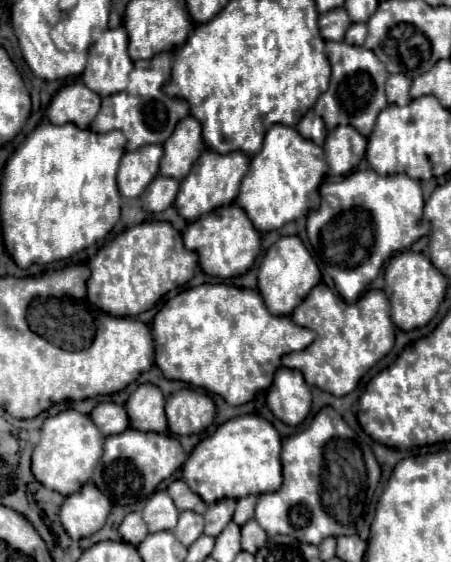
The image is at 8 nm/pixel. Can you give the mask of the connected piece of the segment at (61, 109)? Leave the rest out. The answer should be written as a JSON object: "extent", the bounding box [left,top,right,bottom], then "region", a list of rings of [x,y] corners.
{"extent":[48,82,100,128],"region":[[[72,82],[58,90],[48,106],[48,120],[52,124],[74,122],[80,128],[88,128],[100,110],[100,96],[88,90],[82,82]]]}

